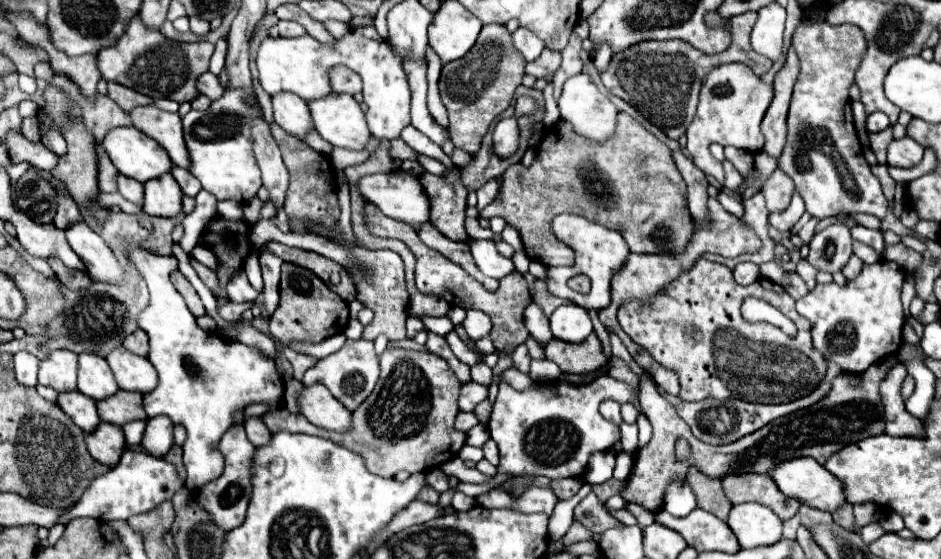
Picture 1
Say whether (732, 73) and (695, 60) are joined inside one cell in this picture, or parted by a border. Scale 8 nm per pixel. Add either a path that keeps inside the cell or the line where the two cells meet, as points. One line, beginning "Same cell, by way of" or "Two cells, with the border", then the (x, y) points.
Two cells, with the border (694, 118), (697, 112), (702, 84), (704, 84), (707, 75), (714, 68), (722, 64), (743, 62), (752, 69), (756, 76), (761, 77)

